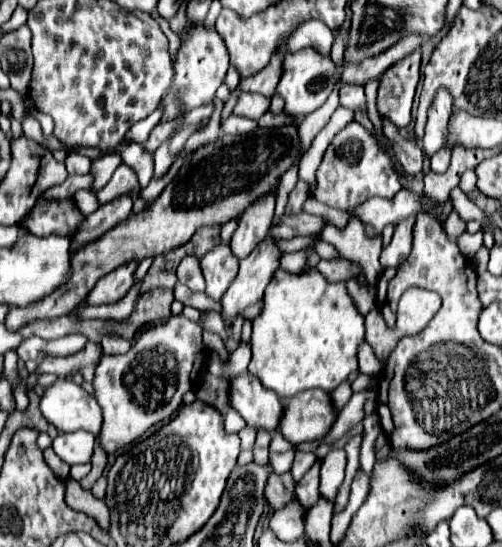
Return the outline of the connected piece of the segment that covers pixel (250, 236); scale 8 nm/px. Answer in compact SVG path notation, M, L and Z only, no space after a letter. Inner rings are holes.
M274 193L252 203L240 217L238 229L232 235L230 249L236 259L244 259L268 235L274 217Z

